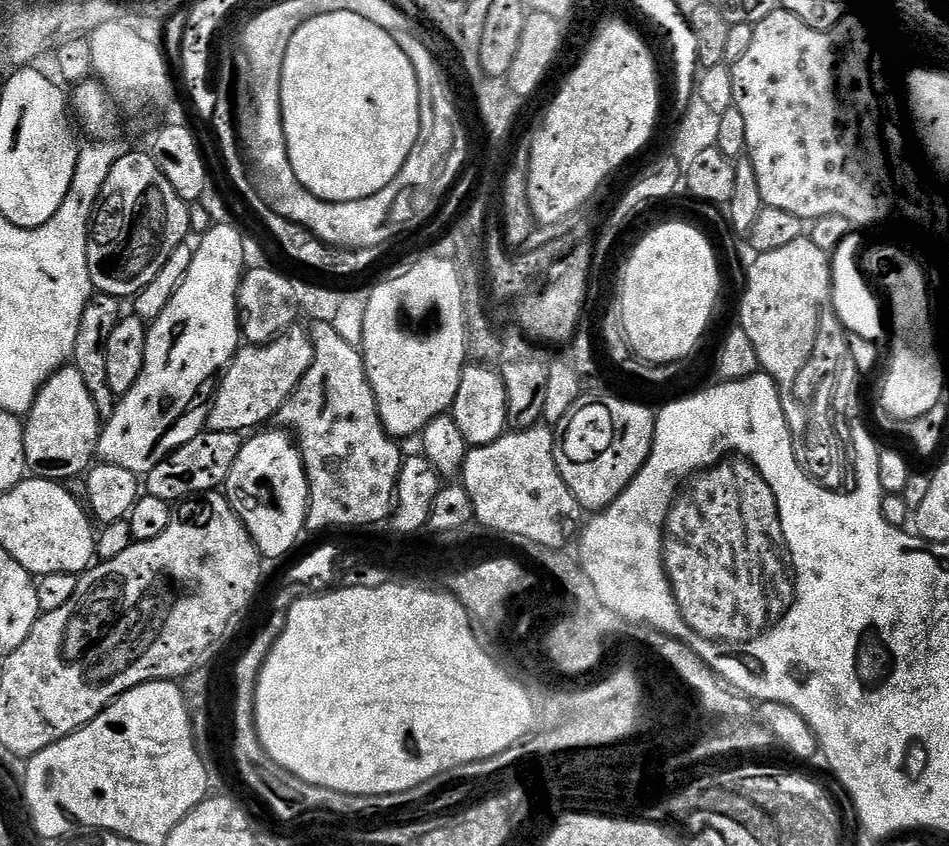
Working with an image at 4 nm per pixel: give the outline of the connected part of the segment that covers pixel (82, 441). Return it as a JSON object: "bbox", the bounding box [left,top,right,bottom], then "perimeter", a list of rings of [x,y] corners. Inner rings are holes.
{"bbox":[23,366,102,482],"perimeter":[[[74,366],[54,373],[36,395],[36,401],[23,421],[27,471],[41,480],[68,482],[71,476],[83,477],[93,467],[100,441],[102,421],[82,374]]]}

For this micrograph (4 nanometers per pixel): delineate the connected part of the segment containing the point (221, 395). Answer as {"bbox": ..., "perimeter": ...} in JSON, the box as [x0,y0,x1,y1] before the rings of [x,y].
{"bbox":[207,326,311,434],"perimeter":[[[299,326],[267,344],[241,347],[215,385],[216,397],[208,408],[207,431],[244,434],[267,425],[264,423],[271,416],[273,419],[280,407],[292,397],[292,391],[300,384],[311,361],[311,335]]]}

